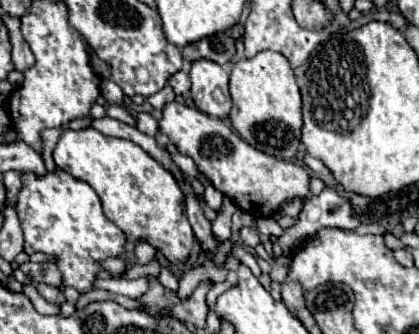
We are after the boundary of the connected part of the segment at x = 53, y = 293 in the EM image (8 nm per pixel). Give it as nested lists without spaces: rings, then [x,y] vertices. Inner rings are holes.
[[[39,283],[39,285],[35,285],[35,287],[37,287],[39,295],[41,295],[45,301],[55,303],[55,305],[63,305],[65,297],[63,297],[63,293],[61,293],[57,287],[49,287],[49,285],[43,285],[43,283]]]

